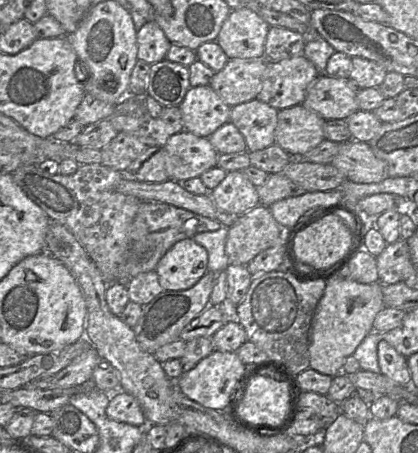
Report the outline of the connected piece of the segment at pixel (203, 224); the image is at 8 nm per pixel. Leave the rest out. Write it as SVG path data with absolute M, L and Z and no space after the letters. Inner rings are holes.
M141 202L138 211L134 217L133 223L129 227L129 236L132 239L132 256L129 257L126 263L118 266L119 282L127 283L140 273L153 271L163 255L178 241L193 238L194 235L201 232L216 231L223 227L220 222L195 214L189 210L176 207L171 204L162 202Z

